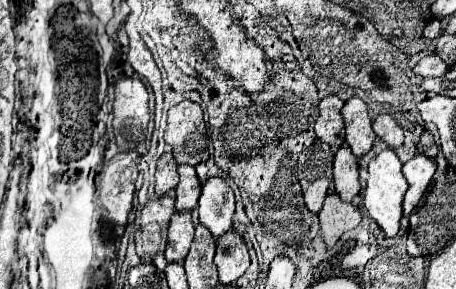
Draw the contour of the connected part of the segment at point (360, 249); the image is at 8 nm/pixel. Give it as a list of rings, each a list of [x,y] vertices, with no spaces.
[[[363,244],[363,246],[355,246],[351,252],[347,252],[343,256],[343,264],[345,264],[345,270],[349,268],[359,268],[359,266],[365,266],[373,256],[377,254],[377,248],[371,246],[371,244]]]

